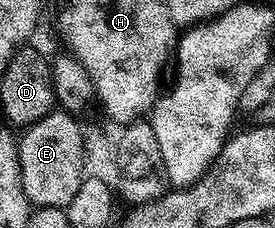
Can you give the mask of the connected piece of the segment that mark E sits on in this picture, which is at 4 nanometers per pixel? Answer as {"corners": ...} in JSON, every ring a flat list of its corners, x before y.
{"corners":[[54,111,47,114,39,123,28,126,25,134,20,134,17,150,19,151,19,167,23,179,23,191,27,195,30,206,59,207,64,209,71,203,75,191,79,191,79,183,86,178,85,136,83,125,80,125,74,114]]}

